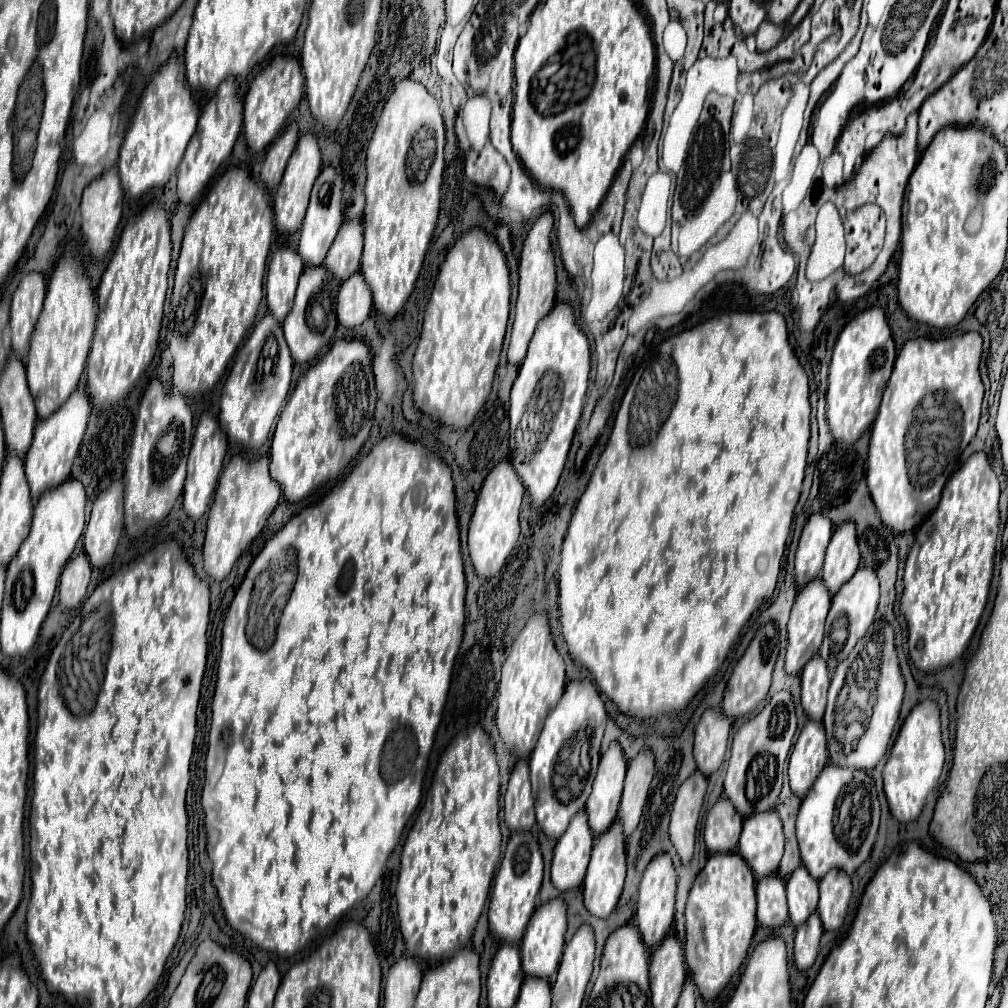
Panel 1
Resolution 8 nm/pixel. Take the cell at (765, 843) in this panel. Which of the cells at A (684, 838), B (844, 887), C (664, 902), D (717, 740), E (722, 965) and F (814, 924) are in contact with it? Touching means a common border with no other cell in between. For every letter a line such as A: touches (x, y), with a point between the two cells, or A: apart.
A: apart
B: apart
C: apart
D: apart
E: touches (747, 864)
F: apart

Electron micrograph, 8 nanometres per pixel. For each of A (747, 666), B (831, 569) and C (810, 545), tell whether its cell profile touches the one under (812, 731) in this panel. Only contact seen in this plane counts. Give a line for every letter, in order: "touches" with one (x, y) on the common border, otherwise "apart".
A: apart
B: apart
C: apart

